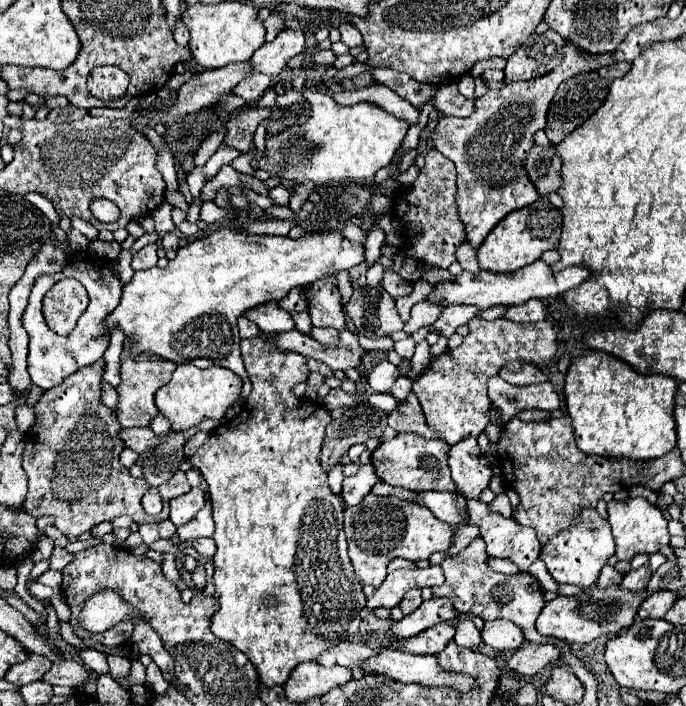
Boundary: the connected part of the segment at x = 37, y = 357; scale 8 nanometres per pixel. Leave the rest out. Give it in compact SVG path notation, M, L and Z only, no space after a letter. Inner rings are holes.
M72 260L68 266L64 266L62 272L52 274L52 276L40 276L32 288L30 294L30 304L24 312L24 328L30 334L30 352L28 352L28 374L32 378L32 382L36 386L40 386L42 390L50 390L56 384L60 384L66 376L70 376L72 372L94 364L96 360L100 360L108 348L108 340L110 336L106 336L106 332L102 332L102 324L106 320L106 316L118 306L122 294L122 286L118 282L118 278L112 272L112 266L104 264L104 262L80 262L80 260ZM64 278L76 278L84 284L84 288L88 290L88 298L90 304L84 310L84 314L80 316L76 328L72 334L68 336L58 336L56 332L48 330L46 320L42 316L42 298L44 294L60 280Z

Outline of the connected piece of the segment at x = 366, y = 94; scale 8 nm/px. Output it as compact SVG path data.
M370 84L362 90L342 90L334 94L334 100L342 106L352 106L358 102L372 102L376 106L380 106L382 110L386 110L388 114L406 120L408 124L414 124L418 120L418 108L414 108L410 102L402 100L398 94L394 94L390 88L380 86L380 84Z

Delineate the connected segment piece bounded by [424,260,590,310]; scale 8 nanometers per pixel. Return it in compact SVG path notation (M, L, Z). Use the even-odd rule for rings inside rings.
M536 260L524 268L520 268L516 272L508 272L508 274L494 274L494 272L486 272L486 270L480 270L478 274L462 272L452 282L436 284L434 296L426 296L424 300L438 304L442 308L446 308L450 304L472 304L472 306L478 306L482 310L492 308L492 306L516 306L516 304L524 304L532 298L560 296L566 290L580 286L588 276L590 276L590 272L586 268L580 268L580 266L568 266L562 272L552 272L546 262Z

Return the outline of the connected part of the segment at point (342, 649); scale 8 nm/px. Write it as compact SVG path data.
M340 642L336 644L332 650L324 652L320 658L316 658L318 664L324 664L324 666L346 666L346 668L360 668L364 674L374 674L370 672L368 668L362 668L362 662L366 658L372 658L376 656L378 650L372 650L364 644L352 644L352 642Z

